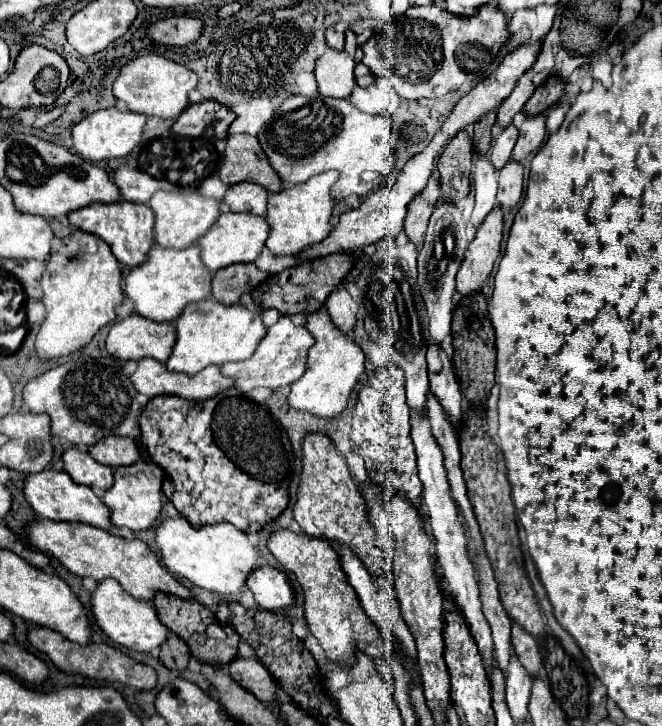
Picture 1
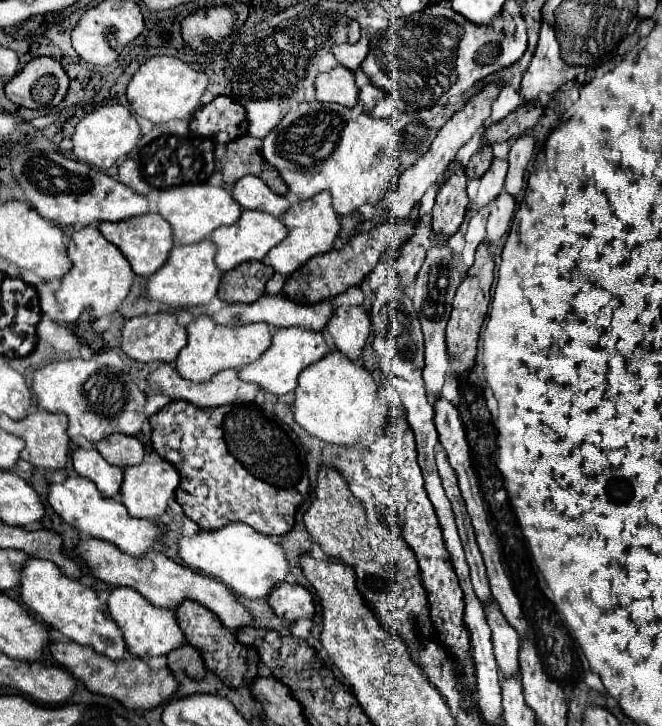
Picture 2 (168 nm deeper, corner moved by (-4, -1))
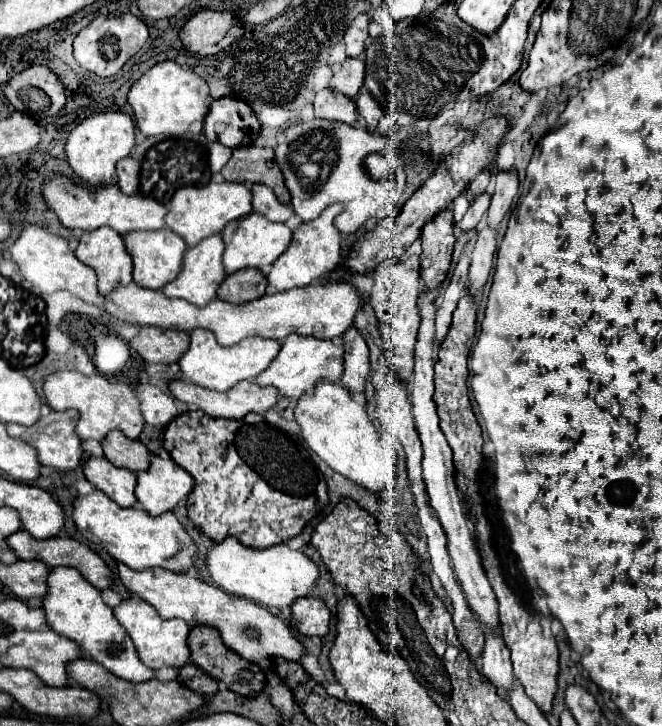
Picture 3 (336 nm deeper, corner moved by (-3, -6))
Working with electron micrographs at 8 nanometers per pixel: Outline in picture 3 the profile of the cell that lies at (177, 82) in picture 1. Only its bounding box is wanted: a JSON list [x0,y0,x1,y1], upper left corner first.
[129,60,209,136]

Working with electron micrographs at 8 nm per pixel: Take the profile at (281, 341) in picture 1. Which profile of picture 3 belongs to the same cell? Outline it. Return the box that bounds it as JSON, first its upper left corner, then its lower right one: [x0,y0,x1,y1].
[255,334,345,400]

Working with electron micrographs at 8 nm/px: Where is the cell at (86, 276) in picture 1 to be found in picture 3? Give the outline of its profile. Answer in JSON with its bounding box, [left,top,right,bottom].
[75,228,133,294]

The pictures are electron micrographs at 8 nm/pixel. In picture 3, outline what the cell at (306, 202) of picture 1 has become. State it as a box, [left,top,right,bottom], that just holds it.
[267,204,343,292]

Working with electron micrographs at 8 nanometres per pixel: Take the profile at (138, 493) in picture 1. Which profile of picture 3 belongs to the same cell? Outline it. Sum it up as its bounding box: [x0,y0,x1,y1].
[137,456,191,516]

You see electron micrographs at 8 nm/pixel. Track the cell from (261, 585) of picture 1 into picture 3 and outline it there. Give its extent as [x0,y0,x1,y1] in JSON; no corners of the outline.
[293,598,331,636]

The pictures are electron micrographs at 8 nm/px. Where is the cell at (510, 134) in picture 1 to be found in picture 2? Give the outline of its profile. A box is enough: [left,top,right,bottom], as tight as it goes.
[472,159,508,209]

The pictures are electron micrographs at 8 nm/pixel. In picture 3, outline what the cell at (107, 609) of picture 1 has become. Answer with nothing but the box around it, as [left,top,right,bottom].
[113,598,191,670]

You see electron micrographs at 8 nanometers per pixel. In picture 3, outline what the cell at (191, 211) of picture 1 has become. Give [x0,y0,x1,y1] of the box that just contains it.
[167,182,251,246]

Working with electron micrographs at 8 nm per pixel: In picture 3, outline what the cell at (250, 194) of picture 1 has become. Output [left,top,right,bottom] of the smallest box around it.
[251,184,295,222]

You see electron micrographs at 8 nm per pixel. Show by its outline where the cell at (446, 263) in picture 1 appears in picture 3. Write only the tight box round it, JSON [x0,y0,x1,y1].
[411,298,499,628]

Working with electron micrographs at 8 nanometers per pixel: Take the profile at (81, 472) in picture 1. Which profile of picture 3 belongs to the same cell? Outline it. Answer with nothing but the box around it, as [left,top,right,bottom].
[83,456,137,506]

